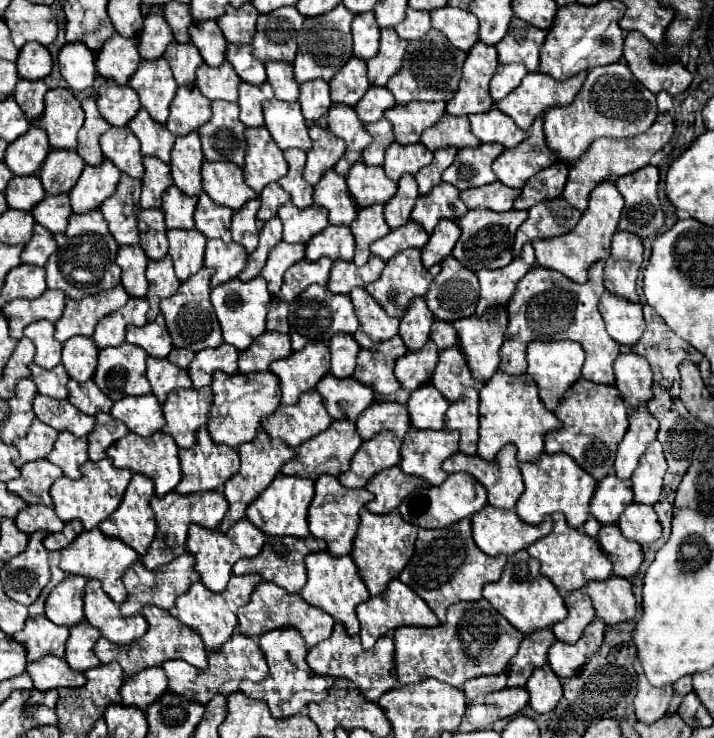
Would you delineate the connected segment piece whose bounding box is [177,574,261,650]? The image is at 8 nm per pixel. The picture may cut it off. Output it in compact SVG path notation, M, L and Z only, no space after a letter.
M249 574L249 576L231 576L231 580L227 588L223 592L211 592L209 588L203 588L201 582L191 584L191 588L187 590L187 594L179 596L177 600L177 616L179 620L193 628L205 642L205 646L209 650L219 650L219 646L223 642L227 642L237 626L237 608L247 604L250 600L251 594L255 590L255 586L261 582L261 576L257 574Z

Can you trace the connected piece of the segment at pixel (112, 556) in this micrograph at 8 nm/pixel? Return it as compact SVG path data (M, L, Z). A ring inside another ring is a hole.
M99 528L93 530L83 530L69 548L61 550L61 562L59 568L67 574L79 574L85 578L99 578L103 582L103 590L109 594L109 598L117 604L121 604L127 596L125 586L123 586L123 572L127 570L127 566L131 566L135 560L139 558L139 554L135 554L135 550L131 550L127 544L123 544L119 538L111 538L105 536Z

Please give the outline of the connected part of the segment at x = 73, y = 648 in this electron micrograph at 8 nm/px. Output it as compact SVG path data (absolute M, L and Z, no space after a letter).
M87 620L75 624L75 628L71 628L69 640L67 640L67 650L65 650L65 660L69 662L69 666L75 672L85 672L89 668L101 666L99 658L93 652L95 642L99 640L101 632L91 626Z

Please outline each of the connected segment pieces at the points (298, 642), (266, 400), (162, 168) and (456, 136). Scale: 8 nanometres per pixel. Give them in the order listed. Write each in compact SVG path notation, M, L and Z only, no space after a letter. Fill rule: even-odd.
M279 628L259 636L261 650L269 664L269 674L263 682L241 682L239 690L251 698L263 698L269 704L273 718L289 718L307 708L309 702L319 702L331 690L331 678L315 674L305 662L307 644L295 628Z
M249 372L249 374L213 374L213 406L209 410L207 430L211 438L219 444L227 444L231 448L239 448L249 442L265 416L269 416L279 406L279 378L271 372Z
M143 158L145 174L141 178L141 208L161 208L163 192L173 184L169 164L161 162L159 158Z
M445 114L437 124L427 128L421 134L421 142L431 152L435 152L439 148L447 148L447 146L457 146L457 148L471 146L471 148L475 148L481 144L471 132L469 118L455 118L451 114Z

